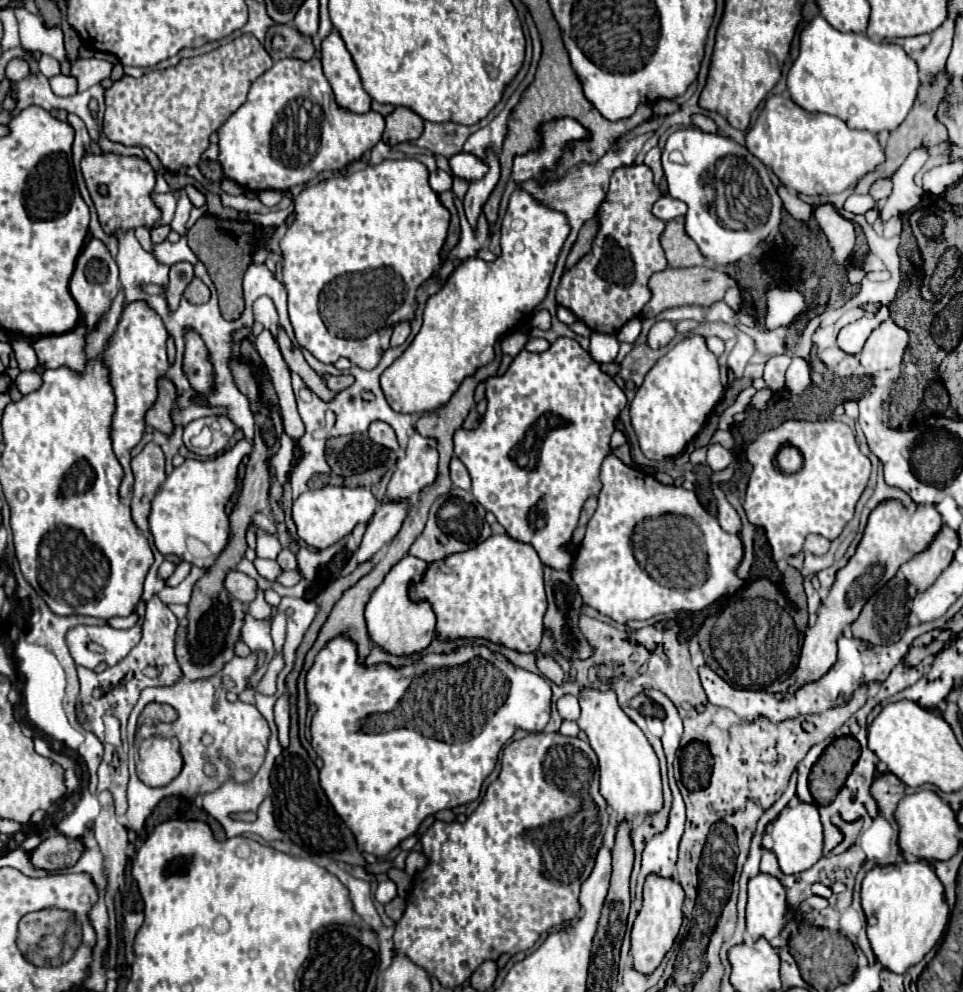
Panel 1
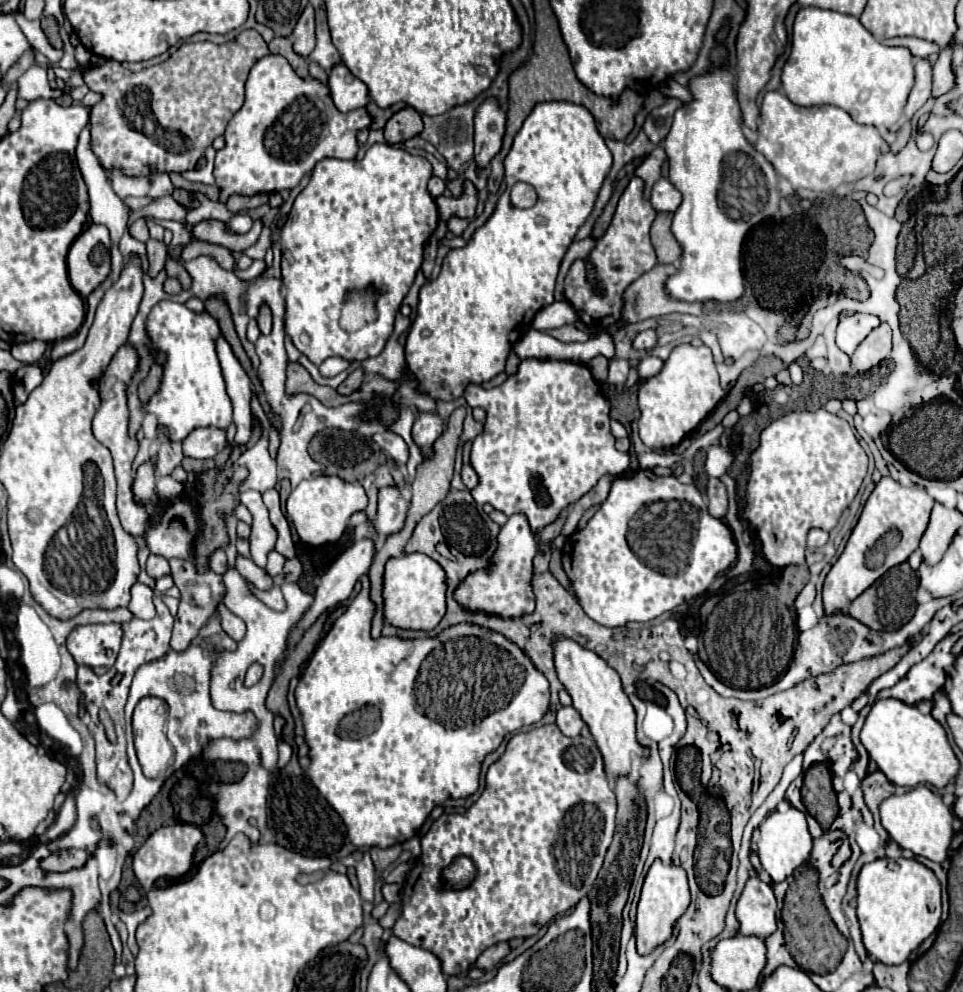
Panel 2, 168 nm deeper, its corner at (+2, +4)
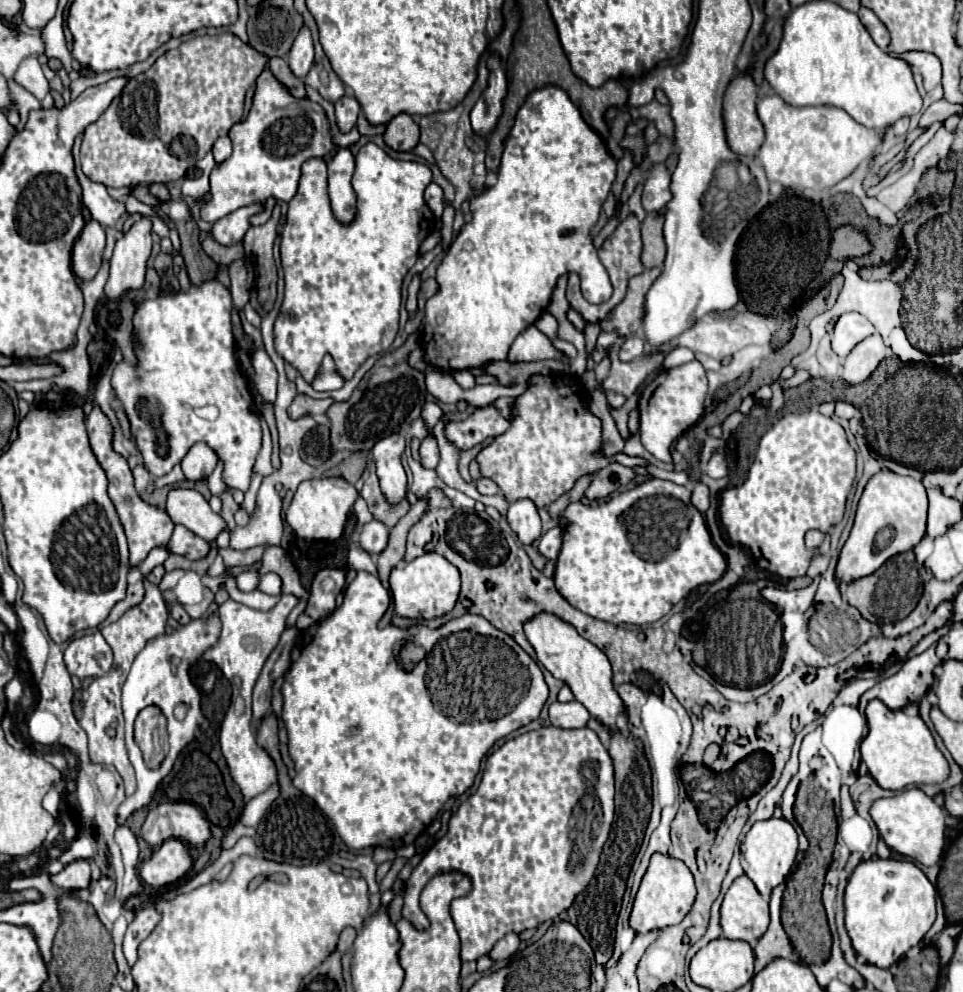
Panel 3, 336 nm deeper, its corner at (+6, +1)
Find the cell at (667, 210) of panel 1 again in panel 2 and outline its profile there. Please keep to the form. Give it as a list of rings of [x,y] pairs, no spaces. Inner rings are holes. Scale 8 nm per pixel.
[[[659,178],[651,190],[651,206],[657,212],[675,212],[679,204],[681,192],[667,178]]]

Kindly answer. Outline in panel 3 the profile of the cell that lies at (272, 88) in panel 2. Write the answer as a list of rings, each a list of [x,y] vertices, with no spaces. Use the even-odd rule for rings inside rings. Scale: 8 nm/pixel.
[[[263,69],[255,83],[253,105],[247,117],[229,129],[233,153],[211,171],[211,201],[201,205],[201,217],[205,221],[219,221],[221,217],[255,203],[263,203],[269,197],[277,201],[291,201],[297,193],[301,165],[307,159],[321,157],[327,161],[331,183],[335,183],[335,217],[341,223],[353,221],[355,193],[351,189],[351,175],[355,159],[347,147],[339,147],[331,139],[327,115],[321,105],[311,99],[295,99],[289,89],[269,71]]]

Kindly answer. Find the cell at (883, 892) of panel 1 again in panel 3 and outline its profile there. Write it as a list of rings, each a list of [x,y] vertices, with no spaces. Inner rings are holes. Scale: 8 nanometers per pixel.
[[[871,859],[859,863],[845,889],[845,927],[855,951],[877,967],[891,967],[931,929],[935,899],[937,889],[911,861]]]

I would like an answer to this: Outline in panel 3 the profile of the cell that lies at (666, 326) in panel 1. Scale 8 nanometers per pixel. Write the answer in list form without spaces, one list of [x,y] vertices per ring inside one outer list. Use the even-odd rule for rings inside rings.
[[[629,337],[629,339],[621,345],[619,359],[621,359],[621,361],[631,361],[631,359],[635,359],[635,357],[641,357],[641,355],[643,355],[643,345],[645,345],[643,339],[639,339],[639,337]]]

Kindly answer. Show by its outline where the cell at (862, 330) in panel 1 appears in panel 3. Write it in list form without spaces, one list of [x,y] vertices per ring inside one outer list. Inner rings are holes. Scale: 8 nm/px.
[[[845,313],[839,317],[835,323],[835,333],[833,333],[833,351],[839,357],[847,357],[849,351],[863,341],[865,337],[873,335],[875,327],[859,313]]]

